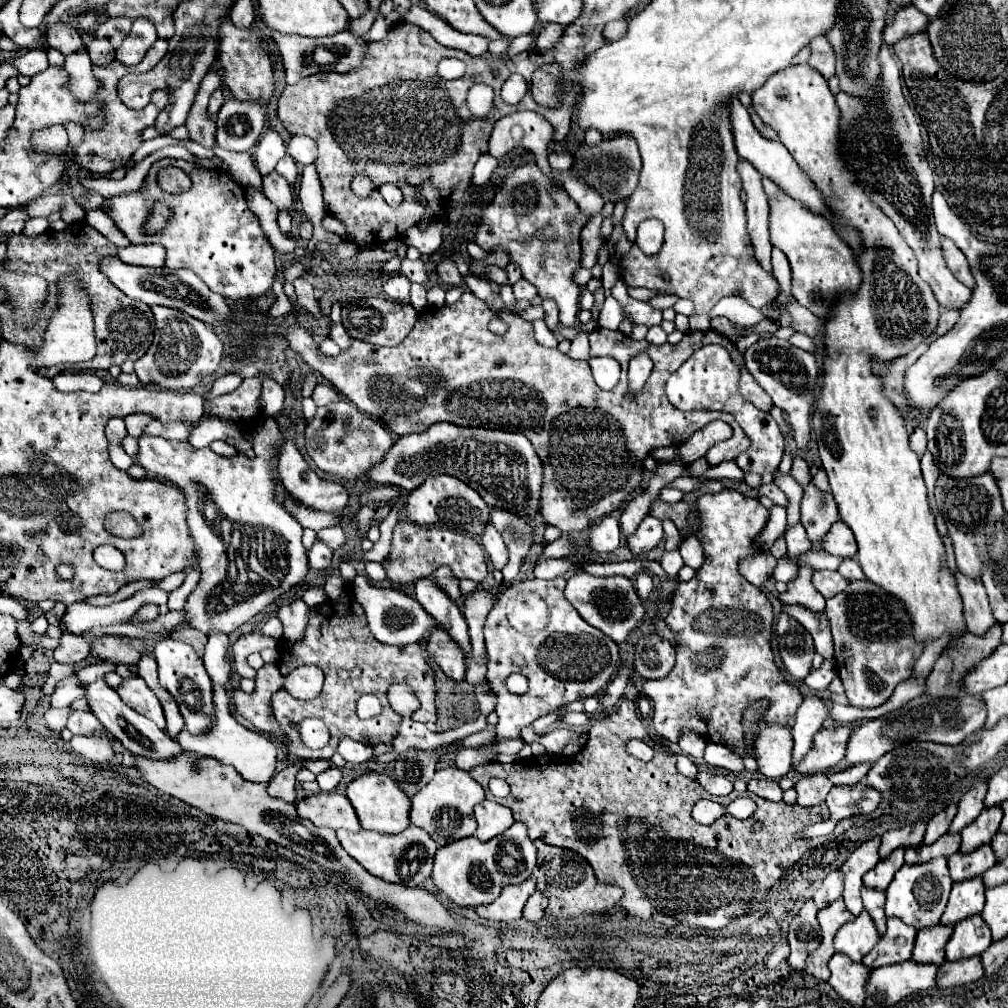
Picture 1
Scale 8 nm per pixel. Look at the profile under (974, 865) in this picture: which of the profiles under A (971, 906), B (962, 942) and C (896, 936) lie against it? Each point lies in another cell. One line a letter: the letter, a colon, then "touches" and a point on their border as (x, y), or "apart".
A: touches (967, 879)
B: apart
C: apart

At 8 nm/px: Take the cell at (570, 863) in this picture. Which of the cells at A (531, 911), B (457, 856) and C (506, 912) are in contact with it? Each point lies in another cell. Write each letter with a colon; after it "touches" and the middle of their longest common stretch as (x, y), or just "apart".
A: touches (543, 894)
B: touches (535, 859)
C: touches (534, 882)

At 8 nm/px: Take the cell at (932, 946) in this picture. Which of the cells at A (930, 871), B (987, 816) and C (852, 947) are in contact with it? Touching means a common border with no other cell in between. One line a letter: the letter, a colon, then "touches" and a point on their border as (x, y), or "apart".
A: touches (929, 926)
B: apart
C: apart

